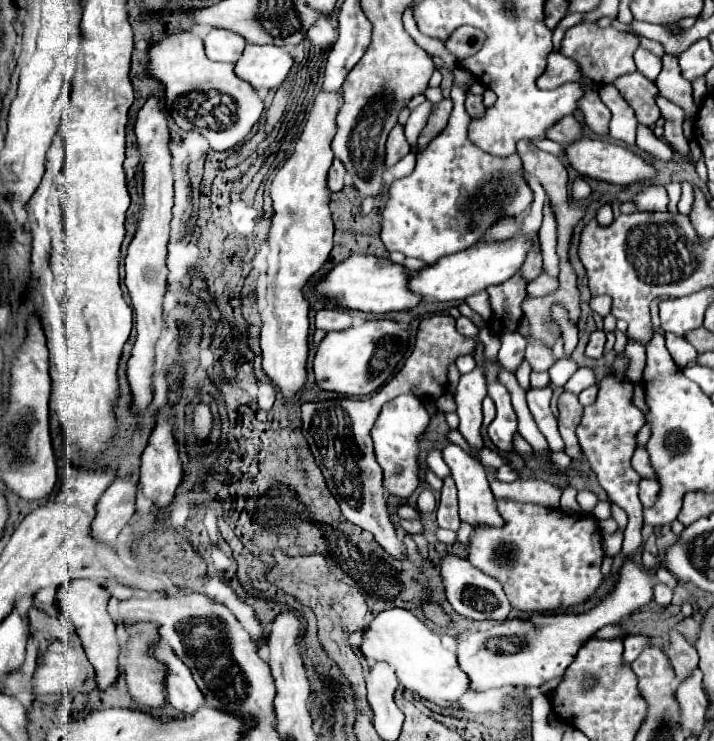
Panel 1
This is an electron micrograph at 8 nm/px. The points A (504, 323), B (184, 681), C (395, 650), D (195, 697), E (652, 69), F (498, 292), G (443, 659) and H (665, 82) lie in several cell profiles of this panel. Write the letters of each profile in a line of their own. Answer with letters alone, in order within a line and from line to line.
A F
B D
C G
E
H

